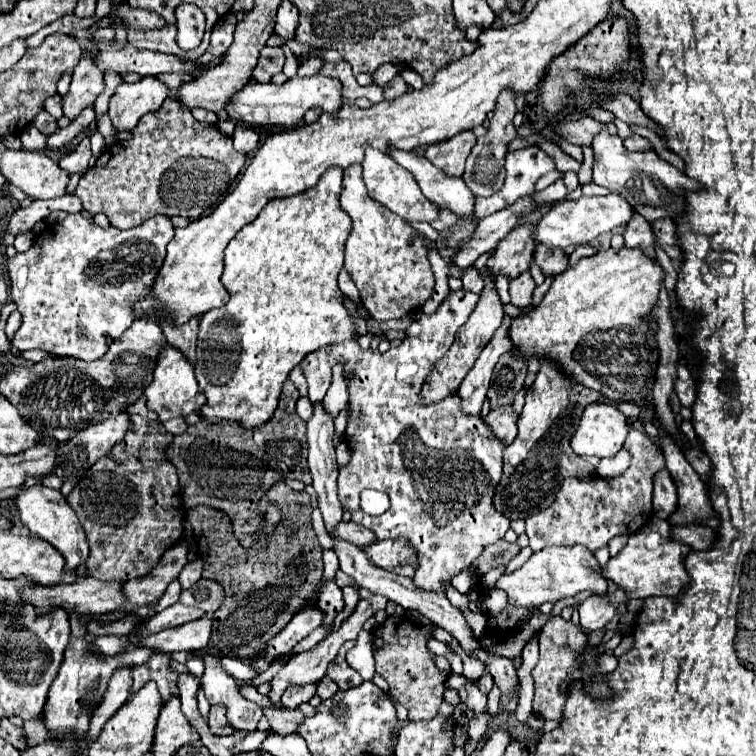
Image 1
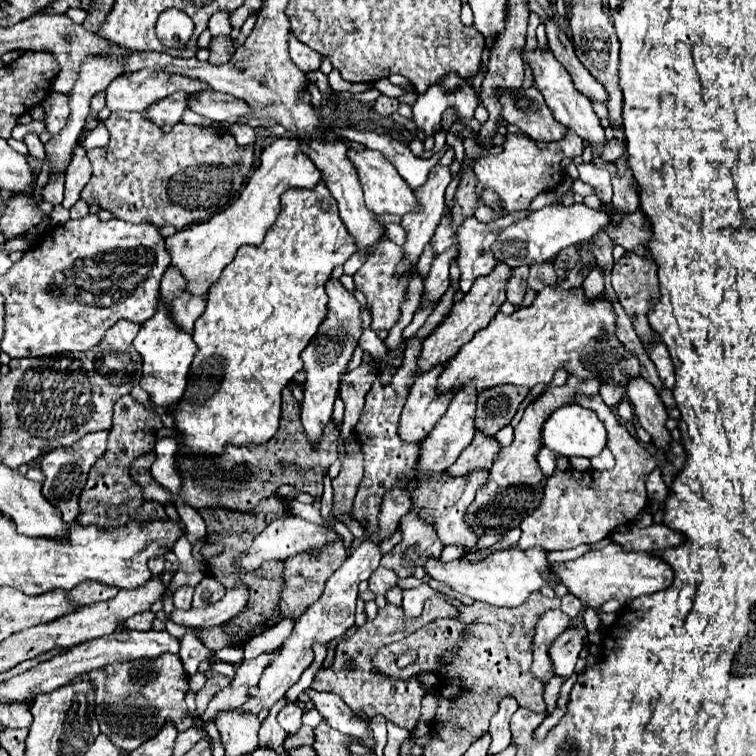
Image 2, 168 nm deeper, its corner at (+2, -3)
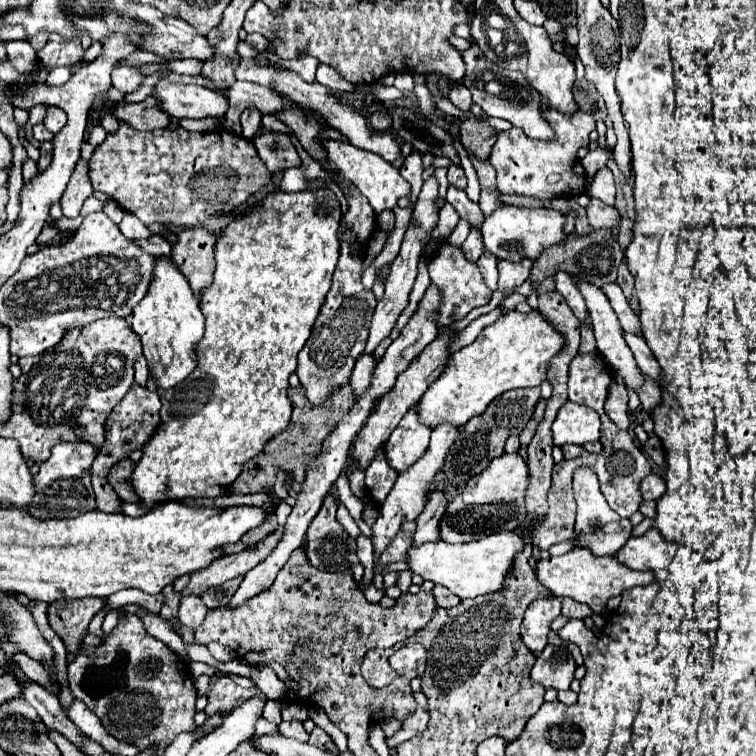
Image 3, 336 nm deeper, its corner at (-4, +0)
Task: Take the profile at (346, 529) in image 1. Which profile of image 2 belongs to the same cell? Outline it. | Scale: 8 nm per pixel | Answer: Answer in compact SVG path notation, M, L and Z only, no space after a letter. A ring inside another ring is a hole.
M284 517L284 519L276 519L272 521L252 543L250 551L244 553L238 561L240 569L242 571L252 571L256 567L260 567L264 561L270 561L270 559L288 559L296 553L304 553L304 551L310 551L310 549L322 549L326 547L328 543L334 543L336 539L340 539L338 531L332 529L332 527L326 527L326 525L314 525L306 519L300 519L300 517Z

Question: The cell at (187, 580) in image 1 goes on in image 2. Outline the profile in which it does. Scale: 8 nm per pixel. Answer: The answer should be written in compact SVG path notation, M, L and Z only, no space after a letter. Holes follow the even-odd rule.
M190 585L178 587L176 593L174 593L174 605L176 605L176 607L182 607L182 609L190 609L192 593L194 593L194 587L190 587Z

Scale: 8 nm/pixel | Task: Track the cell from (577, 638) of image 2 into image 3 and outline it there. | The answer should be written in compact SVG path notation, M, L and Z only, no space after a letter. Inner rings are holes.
M546 646L542 654L536 656L536 662L530 670L532 682L554 688L554 690L568 690L570 682L574 680L576 664L570 658L568 650L564 646Z

